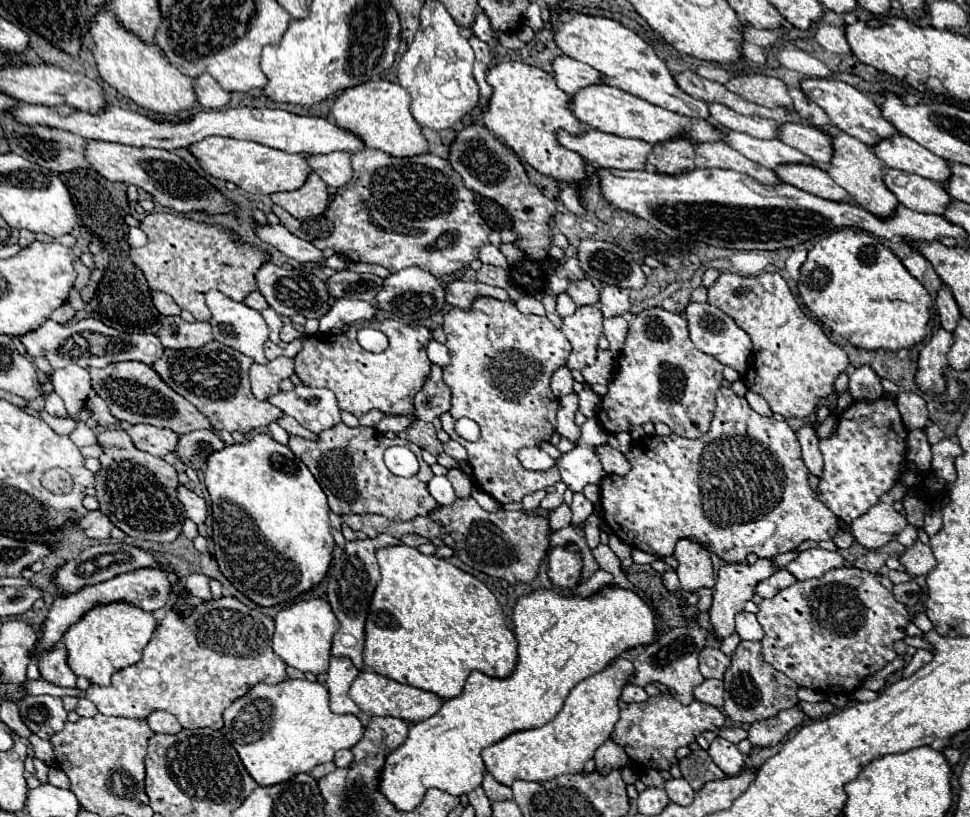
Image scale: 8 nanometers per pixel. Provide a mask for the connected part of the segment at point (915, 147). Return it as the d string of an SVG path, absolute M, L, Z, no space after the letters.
M903 134L887 136L885 140L881 140L881 144L875 144L871 150L889 168L911 172L935 182L945 182L949 178L947 160L935 156L933 152L929 152L927 148Z

